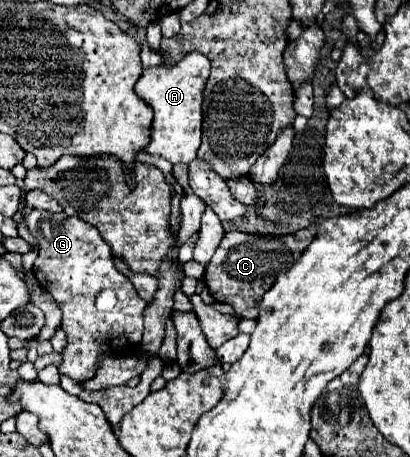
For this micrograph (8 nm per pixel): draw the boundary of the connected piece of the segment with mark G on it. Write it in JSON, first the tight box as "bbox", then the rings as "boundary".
{"bbox":[24,210,144,384],"boundary":[[[32,210],[24,216],[24,224],[40,244],[34,276],[64,312],[62,330],[66,332],[68,344],[58,370],[78,384],[84,384],[94,378],[100,352],[114,355],[140,342],[144,300],[138,296],[130,278],[116,270],[110,246],[92,224],[76,216],[66,216],[64,212],[52,214],[46,210]]]}

